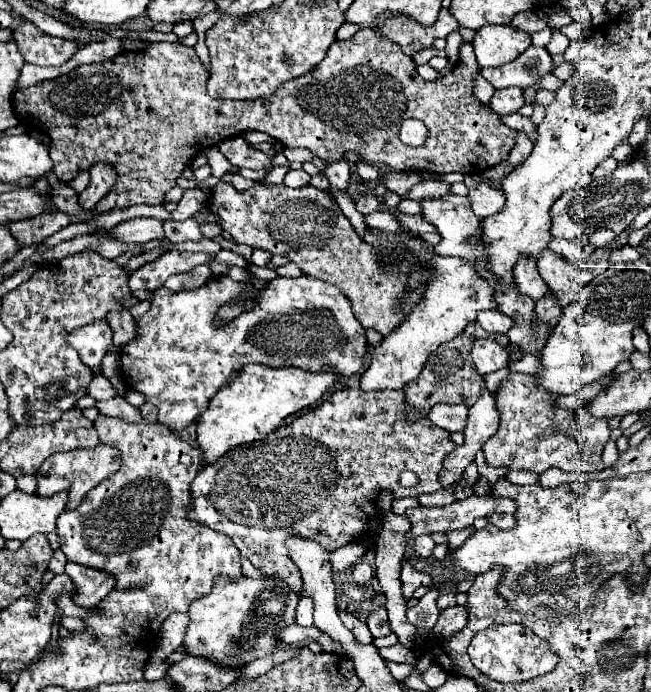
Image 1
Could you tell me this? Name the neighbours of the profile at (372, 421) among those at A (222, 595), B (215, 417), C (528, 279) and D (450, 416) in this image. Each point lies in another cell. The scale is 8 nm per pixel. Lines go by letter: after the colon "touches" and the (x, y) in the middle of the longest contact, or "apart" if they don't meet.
A: touches (284, 583)
B: touches (240, 445)
C: apart
D: touches (438, 426)

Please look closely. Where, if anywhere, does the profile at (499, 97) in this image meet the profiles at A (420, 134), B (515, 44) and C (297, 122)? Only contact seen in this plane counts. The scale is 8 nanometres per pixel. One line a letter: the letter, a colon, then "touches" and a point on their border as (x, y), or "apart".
A: apart
B: apart
C: touches (492, 110)

